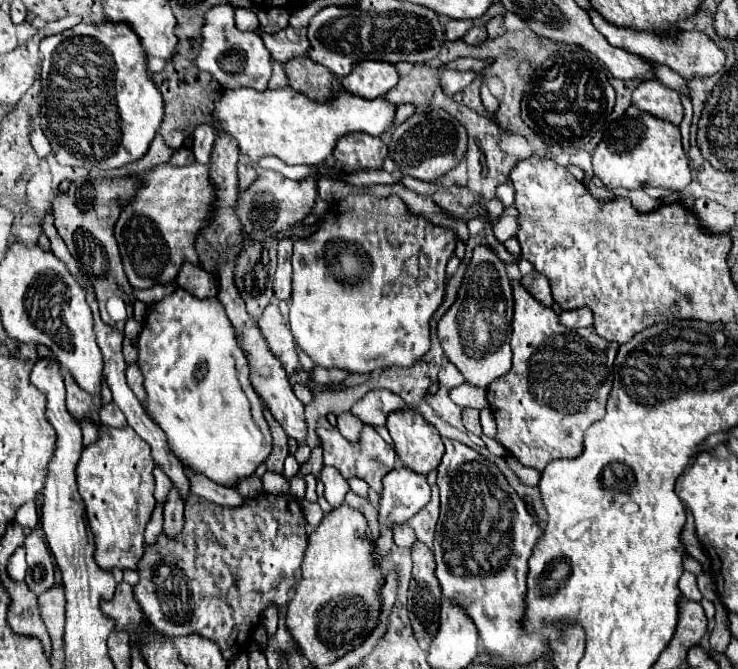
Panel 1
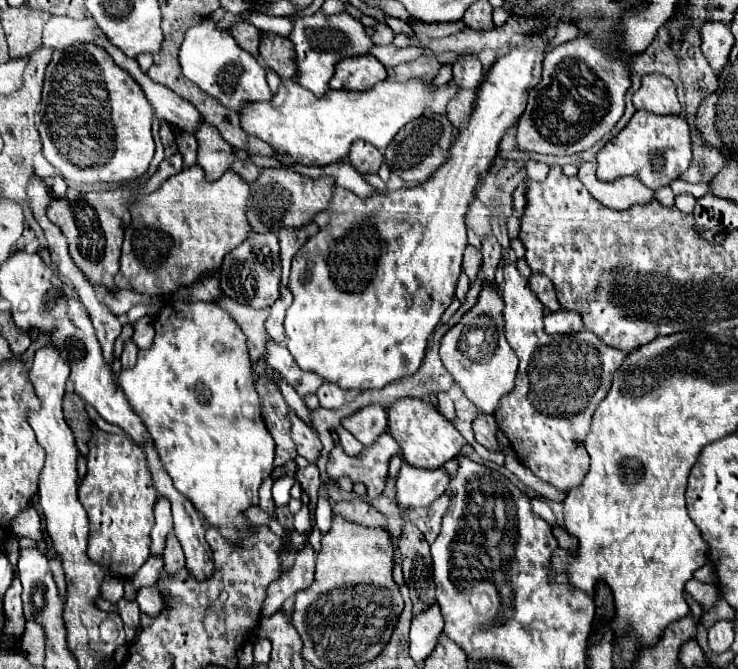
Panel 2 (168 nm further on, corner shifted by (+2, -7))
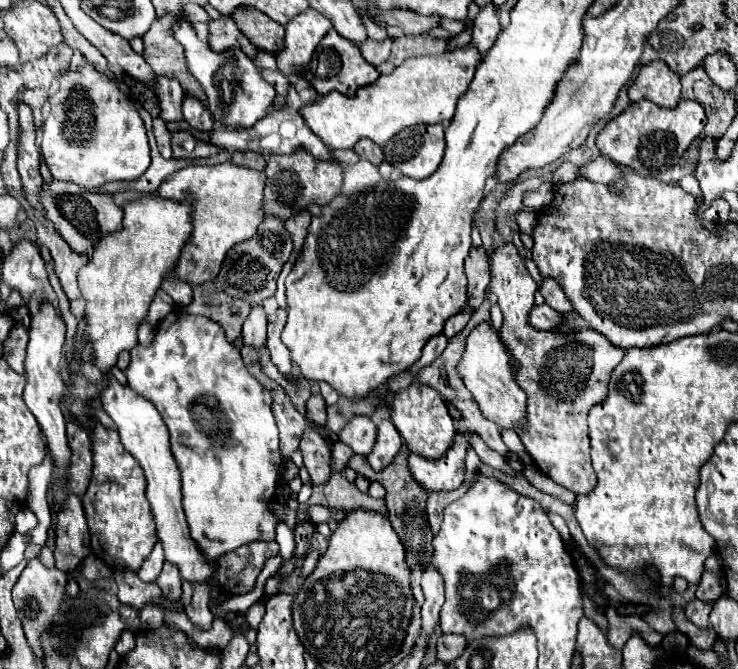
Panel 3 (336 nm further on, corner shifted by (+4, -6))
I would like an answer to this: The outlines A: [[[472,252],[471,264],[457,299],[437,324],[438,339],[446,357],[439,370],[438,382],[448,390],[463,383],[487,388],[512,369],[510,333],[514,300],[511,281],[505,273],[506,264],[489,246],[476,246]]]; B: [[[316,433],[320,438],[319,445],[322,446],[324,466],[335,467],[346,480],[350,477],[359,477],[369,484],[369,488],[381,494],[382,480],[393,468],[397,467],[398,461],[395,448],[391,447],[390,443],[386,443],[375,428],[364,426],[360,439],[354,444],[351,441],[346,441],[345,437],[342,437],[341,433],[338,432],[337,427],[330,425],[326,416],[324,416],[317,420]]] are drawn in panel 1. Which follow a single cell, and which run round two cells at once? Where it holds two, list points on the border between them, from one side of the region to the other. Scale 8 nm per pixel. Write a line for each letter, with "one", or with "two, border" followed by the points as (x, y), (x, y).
A: two, border (446, 360), (461, 373), (466, 382)
B: one

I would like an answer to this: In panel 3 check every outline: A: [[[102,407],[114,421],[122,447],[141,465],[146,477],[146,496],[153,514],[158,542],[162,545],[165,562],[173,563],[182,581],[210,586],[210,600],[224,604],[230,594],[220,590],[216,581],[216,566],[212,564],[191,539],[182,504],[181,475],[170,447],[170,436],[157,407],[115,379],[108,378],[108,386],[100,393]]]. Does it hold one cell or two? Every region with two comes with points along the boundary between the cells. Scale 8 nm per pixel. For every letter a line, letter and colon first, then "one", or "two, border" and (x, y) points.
A: one

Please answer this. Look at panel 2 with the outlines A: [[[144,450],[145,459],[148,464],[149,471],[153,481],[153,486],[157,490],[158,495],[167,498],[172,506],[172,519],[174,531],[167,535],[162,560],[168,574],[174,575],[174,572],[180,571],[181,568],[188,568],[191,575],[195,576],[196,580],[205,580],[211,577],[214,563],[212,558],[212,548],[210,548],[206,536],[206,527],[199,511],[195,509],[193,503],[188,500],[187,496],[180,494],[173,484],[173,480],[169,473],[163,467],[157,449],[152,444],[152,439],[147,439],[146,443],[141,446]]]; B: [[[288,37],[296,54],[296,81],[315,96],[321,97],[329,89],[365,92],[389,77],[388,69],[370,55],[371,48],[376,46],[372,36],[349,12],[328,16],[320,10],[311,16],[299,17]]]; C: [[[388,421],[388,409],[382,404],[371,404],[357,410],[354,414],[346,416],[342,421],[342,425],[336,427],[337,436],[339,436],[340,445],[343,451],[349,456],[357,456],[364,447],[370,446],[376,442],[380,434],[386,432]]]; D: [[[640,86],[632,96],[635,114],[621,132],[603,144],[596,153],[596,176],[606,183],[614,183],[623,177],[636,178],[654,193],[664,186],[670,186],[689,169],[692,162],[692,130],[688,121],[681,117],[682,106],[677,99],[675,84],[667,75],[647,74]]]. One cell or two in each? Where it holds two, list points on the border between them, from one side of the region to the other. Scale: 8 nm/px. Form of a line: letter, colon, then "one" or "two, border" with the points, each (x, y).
A: two, border (174, 531), (182, 547), (186, 566)
B: two, border (369, 55), (365, 54), (341, 59), (334, 66), (334, 74), (329, 80), (330, 88)
C: two, border (341, 425), (353, 436), (363, 447)
D: two, border (636, 110), (644, 108), (660, 115), (680, 115)

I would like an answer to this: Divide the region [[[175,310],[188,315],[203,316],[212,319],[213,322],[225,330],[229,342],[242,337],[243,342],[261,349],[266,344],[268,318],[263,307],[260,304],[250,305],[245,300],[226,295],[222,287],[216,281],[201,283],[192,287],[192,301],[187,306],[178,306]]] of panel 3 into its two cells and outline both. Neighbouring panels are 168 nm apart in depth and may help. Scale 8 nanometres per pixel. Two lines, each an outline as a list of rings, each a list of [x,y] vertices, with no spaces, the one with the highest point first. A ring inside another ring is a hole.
[[[216,281],[201,283],[192,287],[192,301],[187,306],[178,306],[175,310],[188,315],[203,316],[225,330],[229,342],[242,337],[242,325],[251,305],[245,300],[226,295]]]
[[[260,304],[251,305],[251,312],[242,325],[243,342],[261,349],[266,344],[268,318]]]

